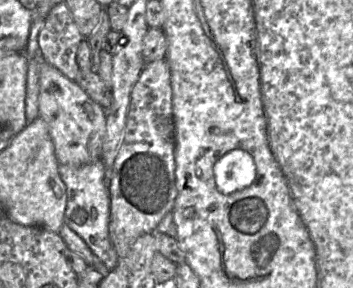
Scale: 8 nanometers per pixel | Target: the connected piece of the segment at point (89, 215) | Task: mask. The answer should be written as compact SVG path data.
M99 159L82 166L59 164L58 171L67 190L65 223L111 271L118 263L118 256L109 237L110 199L103 161Z

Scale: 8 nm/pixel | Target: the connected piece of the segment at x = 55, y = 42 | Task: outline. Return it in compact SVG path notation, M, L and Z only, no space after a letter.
M65 1L57 3L46 15L38 36L40 56L76 81L80 72L76 55L84 38Z

